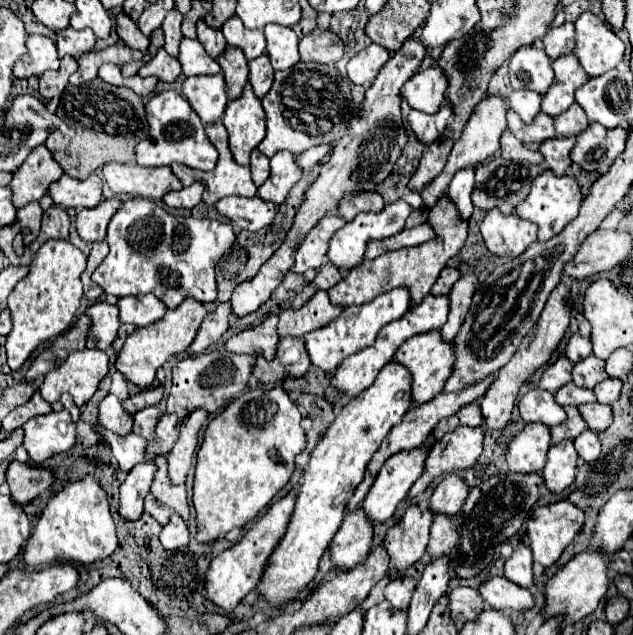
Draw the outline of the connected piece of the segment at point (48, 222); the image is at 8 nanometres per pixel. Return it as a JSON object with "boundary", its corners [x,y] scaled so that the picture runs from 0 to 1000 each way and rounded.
{"boundary":[[[81,323],[68,335],[68,354],[62,373],[46,386],[49,398],[58,398],[58,392],[77,376],[109,376],[109,361],[112,361],[112,342],[106,339],[106,332],[93,323]]]}

